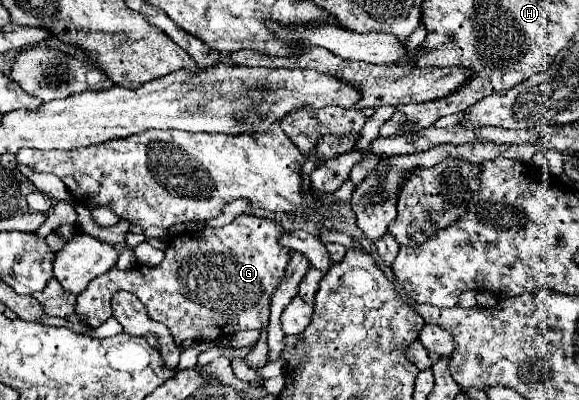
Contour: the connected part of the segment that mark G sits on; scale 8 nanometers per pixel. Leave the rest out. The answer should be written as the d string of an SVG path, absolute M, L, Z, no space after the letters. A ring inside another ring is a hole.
M241 214L237 216L229 226L223 228L203 228L193 234L177 236L169 242L165 250L165 260L159 266L147 268L147 266L135 266L131 270L119 270L111 268L107 274L99 276L77 296L77 314L87 318L87 324L91 328L97 328L111 316L111 298L119 290L127 290L135 294L147 308L149 316L157 322L163 322L177 344L183 340L217 340L219 336L229 336L237 330L247 328L265 328L269 324L269 300L281 282L283 270L287 262L291 260L289 248L281 248L281 236L285 234L285 228L275 218L263 218L255 214Z

